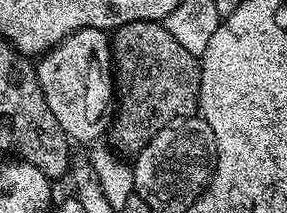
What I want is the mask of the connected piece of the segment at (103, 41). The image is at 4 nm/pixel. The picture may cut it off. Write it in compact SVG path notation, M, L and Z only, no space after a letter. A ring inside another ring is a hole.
M82 28L71 32L60 44L38 57L34 70L35 81L41 86L41 94L45 94L45 102L49 102L49 110L53 110L53 118L57 118L57 126L61 126L68 141L80 140L83 144L94 145L99 142L94 140L99 140L102 136L104 139L108 135L113 109L117 104L117 81L113 71L111 42L104 29Z

